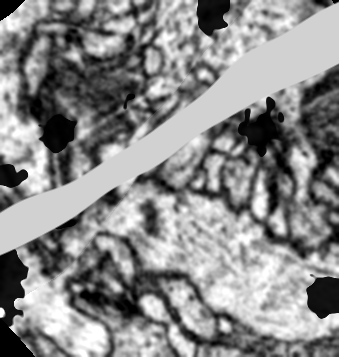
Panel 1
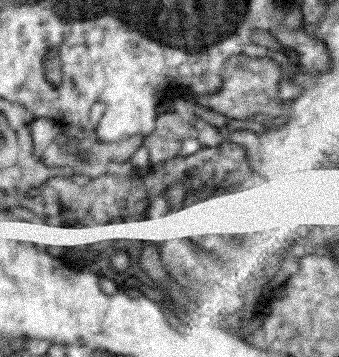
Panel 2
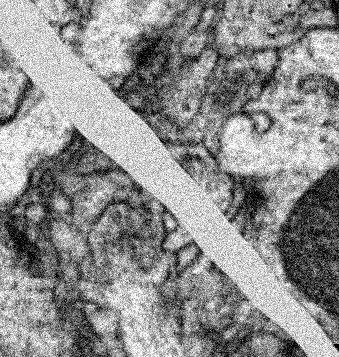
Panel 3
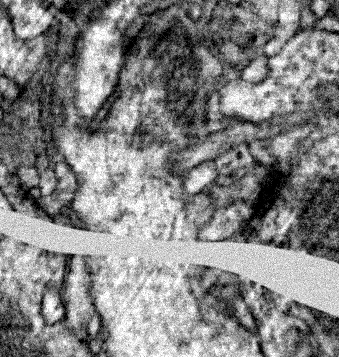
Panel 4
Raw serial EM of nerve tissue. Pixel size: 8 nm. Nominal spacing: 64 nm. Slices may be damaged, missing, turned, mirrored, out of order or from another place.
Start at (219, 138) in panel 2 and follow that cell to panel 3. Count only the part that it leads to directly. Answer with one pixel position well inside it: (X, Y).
(217, 188)

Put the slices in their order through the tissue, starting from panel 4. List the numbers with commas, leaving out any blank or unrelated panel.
4, 1, 3, 2

